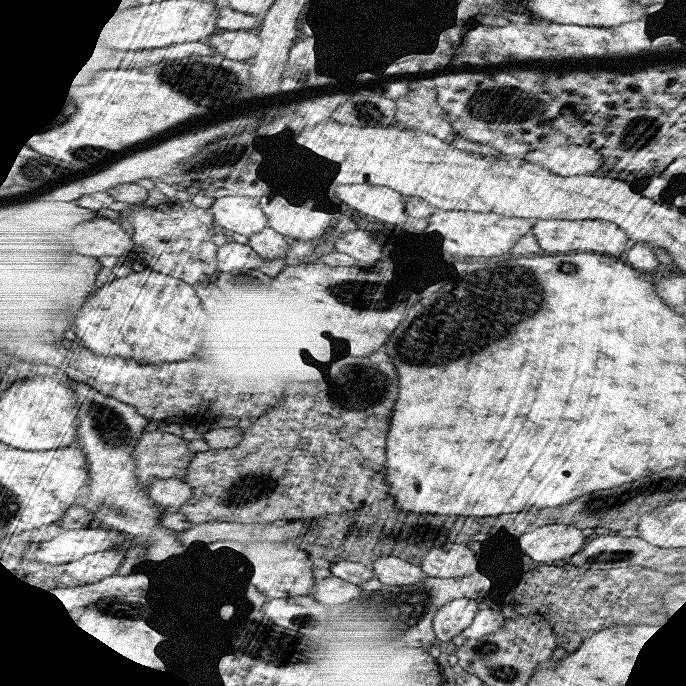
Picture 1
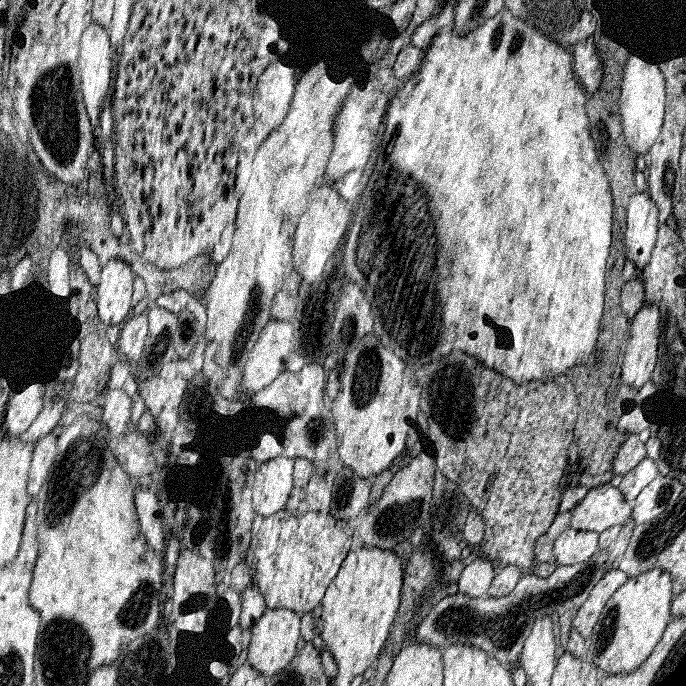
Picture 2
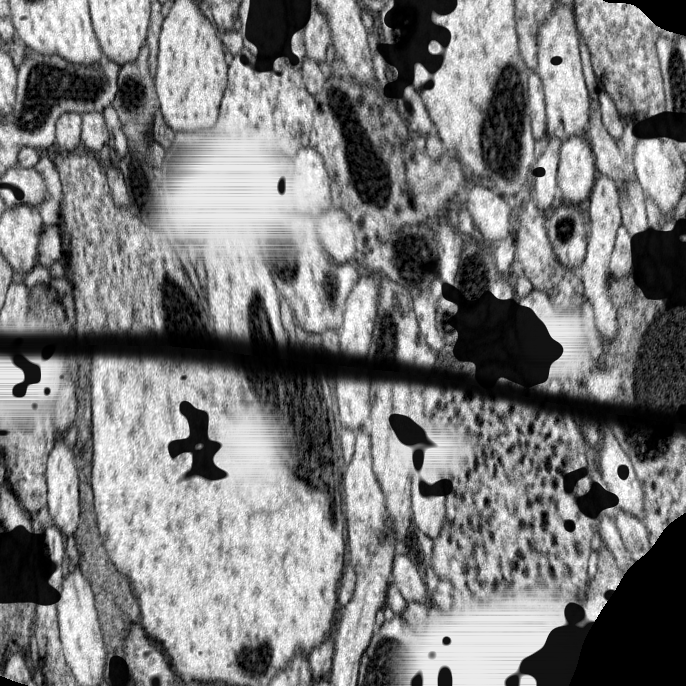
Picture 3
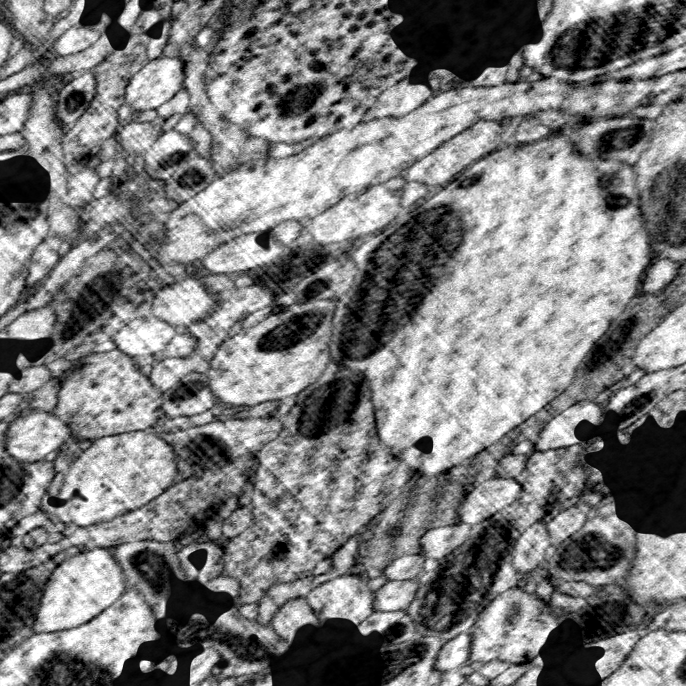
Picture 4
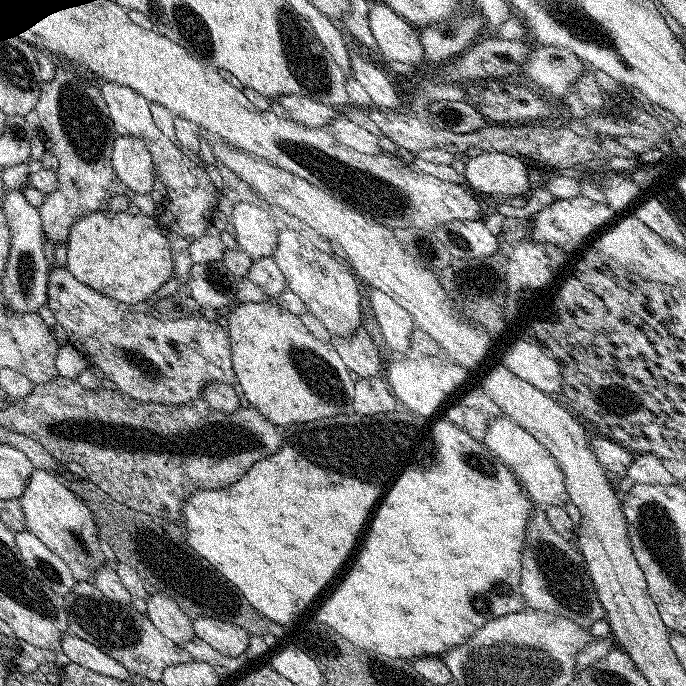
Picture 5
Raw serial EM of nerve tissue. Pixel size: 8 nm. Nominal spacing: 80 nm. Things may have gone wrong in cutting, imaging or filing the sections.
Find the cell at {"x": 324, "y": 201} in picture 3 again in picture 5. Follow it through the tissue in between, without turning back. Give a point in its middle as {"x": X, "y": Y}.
{"x": 257, "y": 231}

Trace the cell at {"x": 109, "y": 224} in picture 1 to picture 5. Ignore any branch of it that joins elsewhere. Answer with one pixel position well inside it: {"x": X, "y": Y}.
{"x": 131, "y": 158}

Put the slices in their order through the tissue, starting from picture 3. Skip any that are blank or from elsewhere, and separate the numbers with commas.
3, 2, 4, 1, 5

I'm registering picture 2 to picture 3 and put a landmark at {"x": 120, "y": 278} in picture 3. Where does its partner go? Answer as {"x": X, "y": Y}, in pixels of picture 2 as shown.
{"x": 508, "y": 450}

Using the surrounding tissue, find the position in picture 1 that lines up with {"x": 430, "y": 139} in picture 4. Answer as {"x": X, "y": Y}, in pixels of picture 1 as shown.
{"x": 569, "y": 206}

